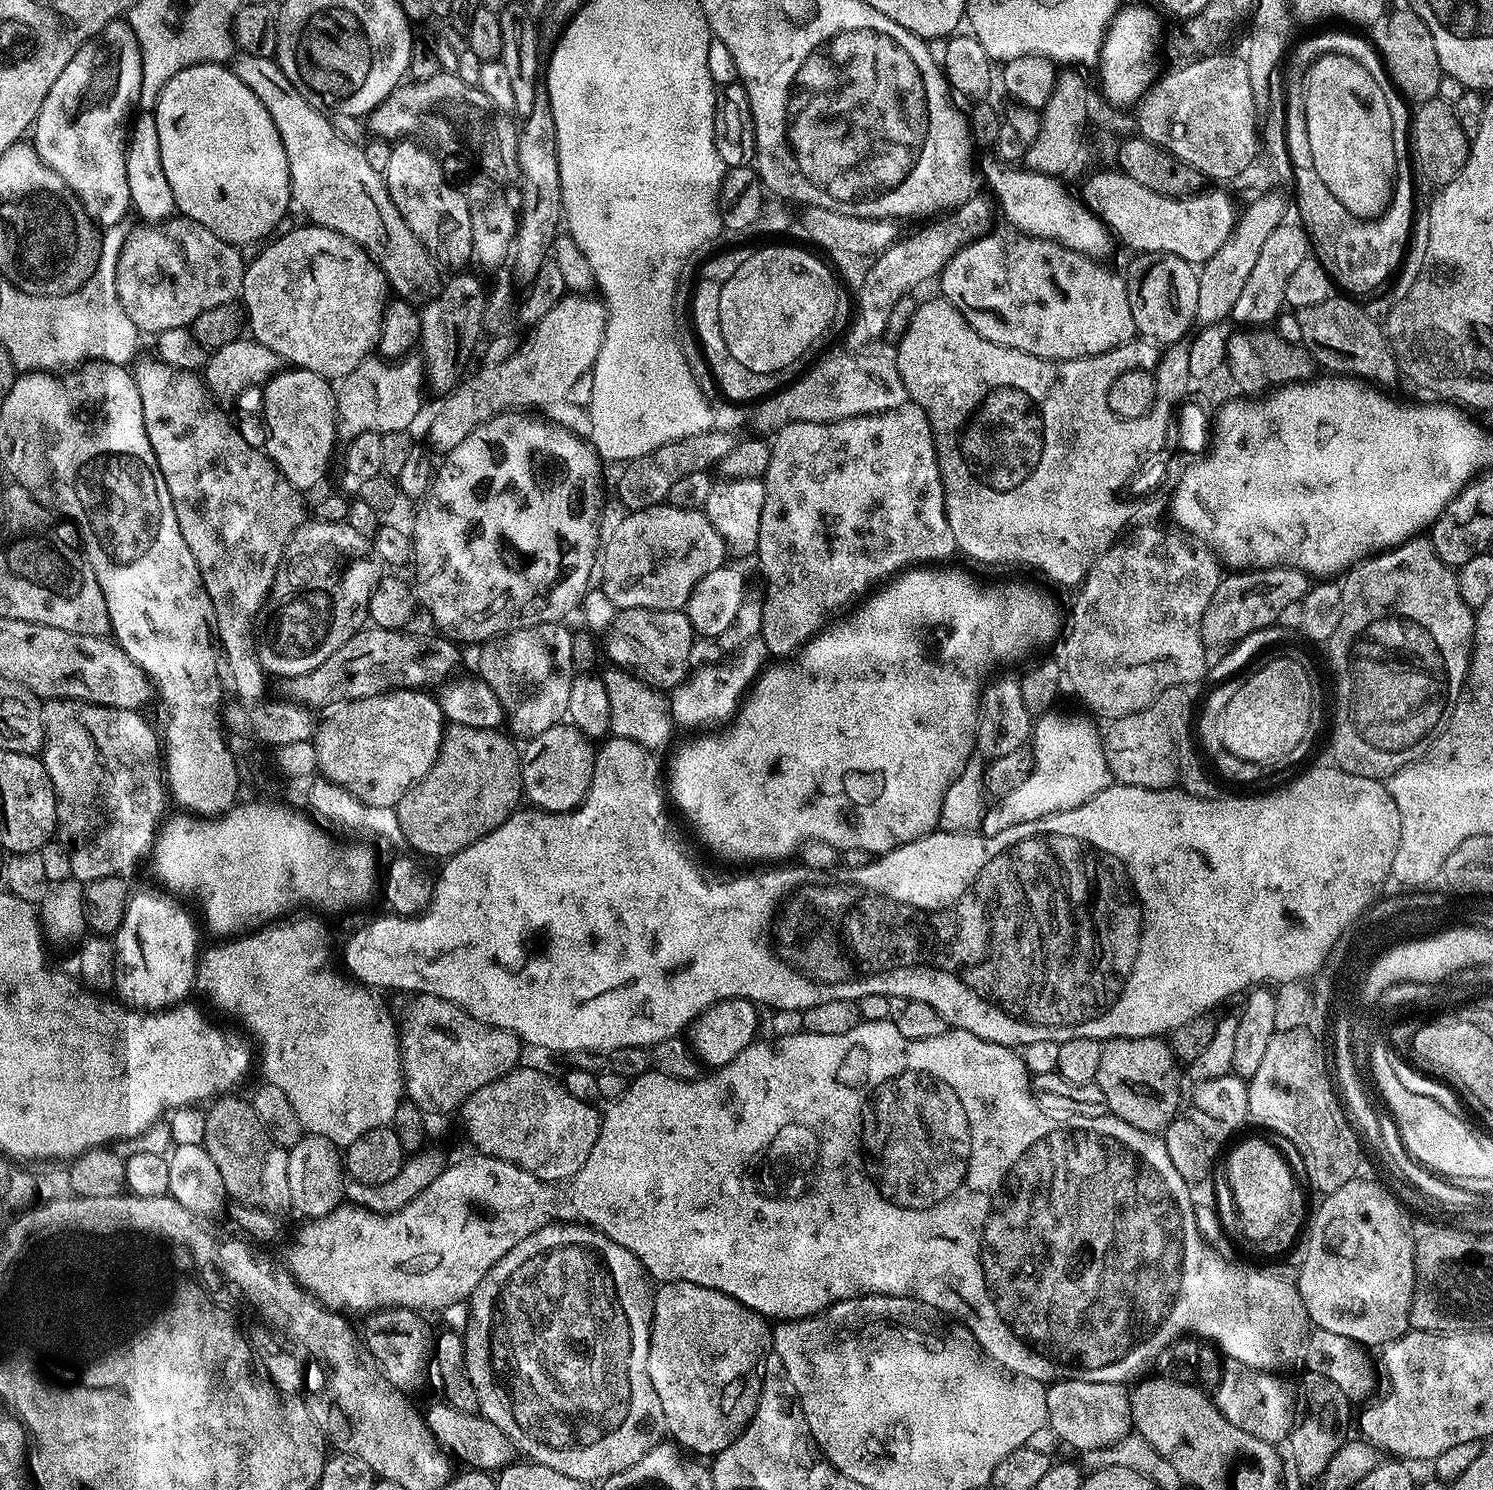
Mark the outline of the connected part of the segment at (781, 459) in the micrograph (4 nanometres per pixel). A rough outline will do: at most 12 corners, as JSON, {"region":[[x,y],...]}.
{"region":[[921,408],[771,437],[760,635],[788,658],[957,551]]}

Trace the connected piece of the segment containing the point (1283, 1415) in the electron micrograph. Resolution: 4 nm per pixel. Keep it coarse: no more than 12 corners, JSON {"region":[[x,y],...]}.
{"region":[[1228,1360],[1214,1389],[1226,1422],[1280,1446],[1296,1427],[1279,1375]]}

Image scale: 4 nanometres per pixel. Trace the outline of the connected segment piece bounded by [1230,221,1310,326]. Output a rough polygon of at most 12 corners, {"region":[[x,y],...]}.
{"region":[[1300,223],[1277,226],[1234,303],[1240,326],[1268,326],[1310,254]]}

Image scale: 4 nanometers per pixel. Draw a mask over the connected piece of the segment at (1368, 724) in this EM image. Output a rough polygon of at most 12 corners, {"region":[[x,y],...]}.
{"region":[[1428,538],[1342,580],[1335,767],[1443,734],[1476,617]]}

